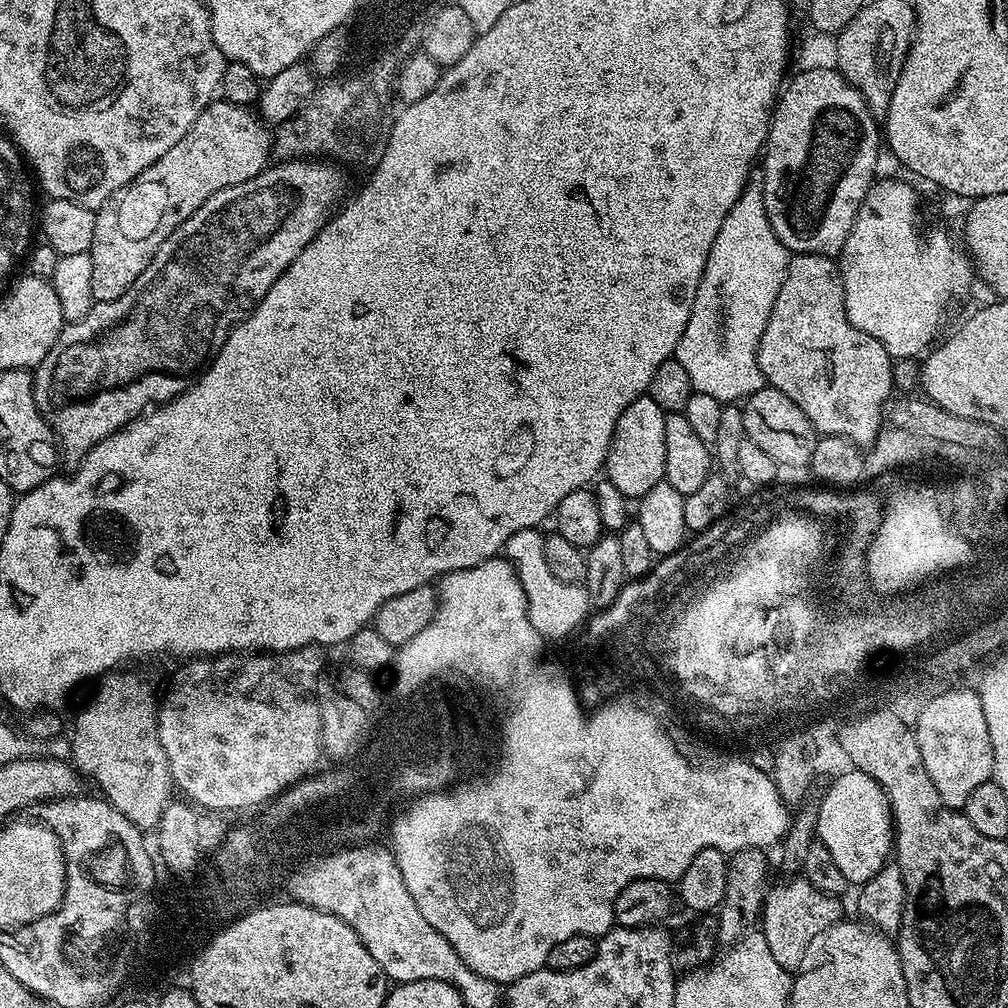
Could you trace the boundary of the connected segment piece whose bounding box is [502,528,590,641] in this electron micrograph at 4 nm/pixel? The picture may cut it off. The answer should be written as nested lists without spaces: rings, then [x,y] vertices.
[[[536,528],[518,530],[504,543],[502,552],[515,568],[528,599],[528,621],[549,641],[560,640],[589,619],[590,601],[588,592],[581,585],[567,584],[562,582],[562,578],[554,578],[550,566],[546,566],[544,536],[538,533]]]

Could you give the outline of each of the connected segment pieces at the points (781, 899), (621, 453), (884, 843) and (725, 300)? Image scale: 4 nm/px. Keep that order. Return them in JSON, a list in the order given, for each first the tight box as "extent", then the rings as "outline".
[{"extent":[762,878,842,970],"outline":[[[803,878],[789,880],[792,880],[789,884],[773,883],[769,887],[768,897],[764,899],[762,931],[766,946],[770,946],[770,954],[774,954],[778,966],[796,970],[805,963],[804,955],[807,954],[812,939],[816,935],[819,937],[827,933],[832,925],[841,923],[842,915],[840,916],[840,900],[835,895],[820,892],[813,888],[810,881]]]},{"extent":[606,395,666,498],"outline":[[[648,395],[640,396],[618,418],[612,441],[608,447],[606,478],[629,498],[645,496],[664,480],[666,470],[666,422],[665,413]]]},{"extent":[816,770,893,886],"outline":[[[855,770],[841,771],[838,776],[818,800],[816,835],[822,846],[830,850],[835,865],[842,870],[849,885],[859,886],[874,878],[893,855],[892,805],[880,783],[870,778],[870,774]]]},{"extent":[674,219,790,405],"outline":[[[736,219],[724,220],[722,230],[718,230],[718,238],[714,238],[704,277],[694,298],[694,310],[690,310],[690,322],[686,322],[686,330],[678,342],[674,357],[682,362],[686,374],[690,374],[693,392],[710,394],[710,398],[718,398],[718,402],[723,405],[743,402],[766,387],[756,351],[762,338],[762,330],[766,330],[766,322],[770,322],[774,298],[778,298],[778,290],[782,290],[790,259],[788,248],[780,241],[778,234],[774,234],[768,219]]]}]

